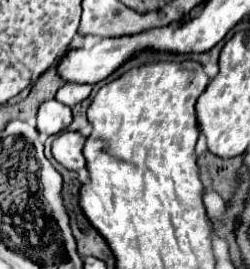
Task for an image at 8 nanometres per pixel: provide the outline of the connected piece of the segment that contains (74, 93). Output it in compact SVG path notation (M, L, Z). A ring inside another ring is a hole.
M66 83L58 89L56 93L56 101L72 107L76 103L80 103L82 99L86 99L92 91L92 85L76 85L76 83Z

